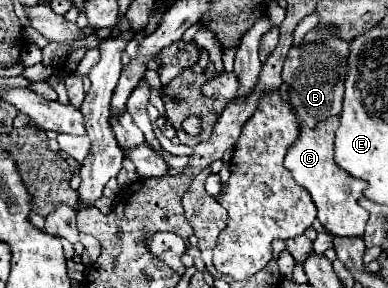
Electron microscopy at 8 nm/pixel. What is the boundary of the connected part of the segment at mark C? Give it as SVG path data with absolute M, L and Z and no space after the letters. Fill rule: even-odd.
M331 117L329 121L319 123L315 129L309 129L303 125L297 141L287 151L285 167L293 173L293 179L311 193L313 203L317 205L317 211L319 211L319 221L329 233L341 235L341 237L357 237L357 235L363 235L363 229L369 217L367 211L357 201L363 195L363 189L367 187L367 183L357 181L335 163L333 139L335 139L337 127L339 127L339 117Z

